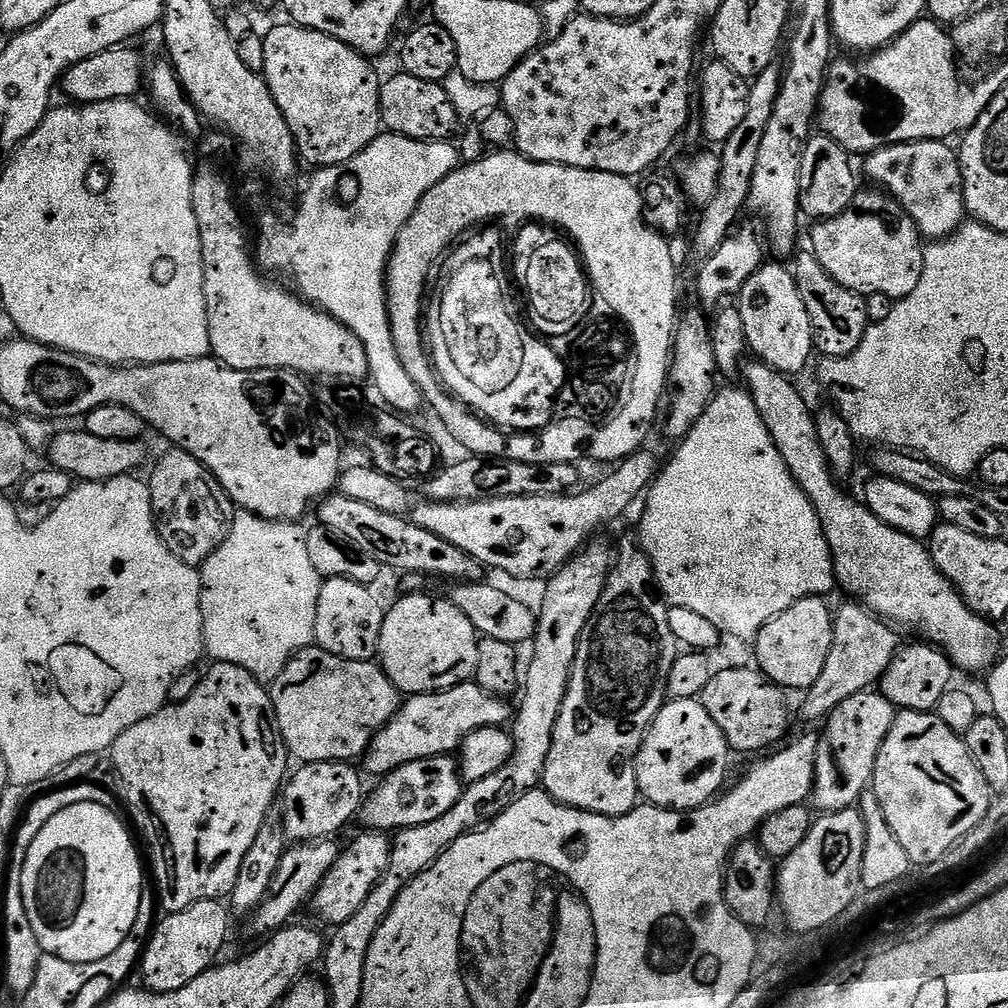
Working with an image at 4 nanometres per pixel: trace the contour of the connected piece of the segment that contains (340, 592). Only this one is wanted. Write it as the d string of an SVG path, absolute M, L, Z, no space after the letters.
M342 578L325 579L321 583L320 593L318 594L318 614L314 622L315 647L326 650L338 658L372 660L380 650L380 635L382 634L382 622L386 611L385 605L380 605L379 598L372 591L373 589L367 584L350 582Z

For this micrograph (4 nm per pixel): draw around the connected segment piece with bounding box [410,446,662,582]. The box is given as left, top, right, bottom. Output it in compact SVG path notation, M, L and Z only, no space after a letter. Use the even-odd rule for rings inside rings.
M645 446L628 459L619 461L618 467L612 470L617 472L610 473L601 484L596 484L585 492L577 491L575 494L563 496L494 498L475 500L469 504L423 502L424 504L413 506L410 519L413 524L422 526L422 530L430 530L430 534L438 534L438 538L446 538L450 546L458 546L458 550L466 550L466 554L470 554L478 563L484 565L485 569L497 568L498 571L505 572L516 580L544 582L585 547L603 524L618 519L635 502L636 495L640 491L641 495L656 479L662 467L662 460L659 460L650 449L651 447Z

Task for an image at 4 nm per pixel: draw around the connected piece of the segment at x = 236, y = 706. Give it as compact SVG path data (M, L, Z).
M219 662L211 665L213 668L201 675L198 686L186 702L171 702L164 705L150 718L142 718L142 722L137 722L130 726L123 734L112 743L110 757L112 756L112 768L116 771L116 776L120 779L119 799L122 804L128 807L128 812L132 815L131 823L140 827L140 832L144 835L146 843L152 847L152 864L156 867L156 876L164 885L160 888L160 904L164 907L165 913L181 912L186 910L186 906L194 906L194 902L203 900L223 901L231 897L234 890L234 882L238 882L238 870L242 870L242 858L246 858L246 850L250 850L254 843L254 837L258 830L264 825L264 815L273 811L275 802L278 800L278 793L289 775L290 757L287 748L284 746L284 739L280 737L280 729L276 727L276 716L272 713L272 697L269 689L260 681L255 680L242 666L233 664L222 664Z

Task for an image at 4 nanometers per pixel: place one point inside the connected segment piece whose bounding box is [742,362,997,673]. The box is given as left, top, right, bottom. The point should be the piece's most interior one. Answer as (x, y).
(895, 572)

